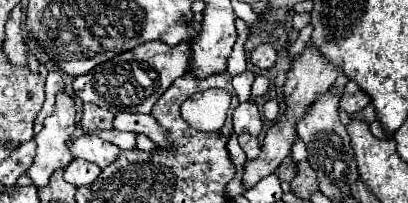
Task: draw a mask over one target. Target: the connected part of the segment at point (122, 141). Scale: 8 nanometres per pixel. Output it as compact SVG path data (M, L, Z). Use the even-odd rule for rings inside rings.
M99 130L99 132L93 132L95 136L99 136L99 138L103 138L103 140L107 140L107 142L113 142L113 144L117 144L121 150L135 150L137 148L137 144L135 144L135 132L121 132L121 130L111 130L111 132L107 132L107 130Z

